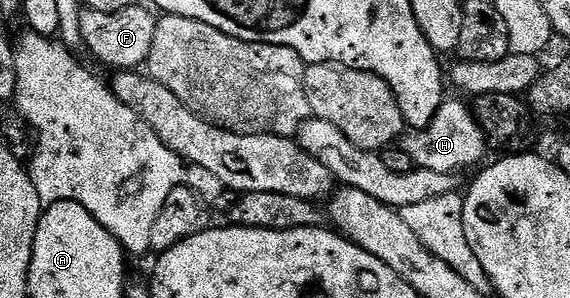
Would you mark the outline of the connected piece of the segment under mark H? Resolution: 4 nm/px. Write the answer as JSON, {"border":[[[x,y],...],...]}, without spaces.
{"border":[[[446,100],[442,102],[435,120],[427,124],[427,128],[412,131],[404,139],[403,149],[407,152],[407,156],[411,156],[414,167],[457,174],[468,166],[475,165],[484,154],[487,154],[487,143],[472,109],[466,103],[464,106],[461,102]]]}

